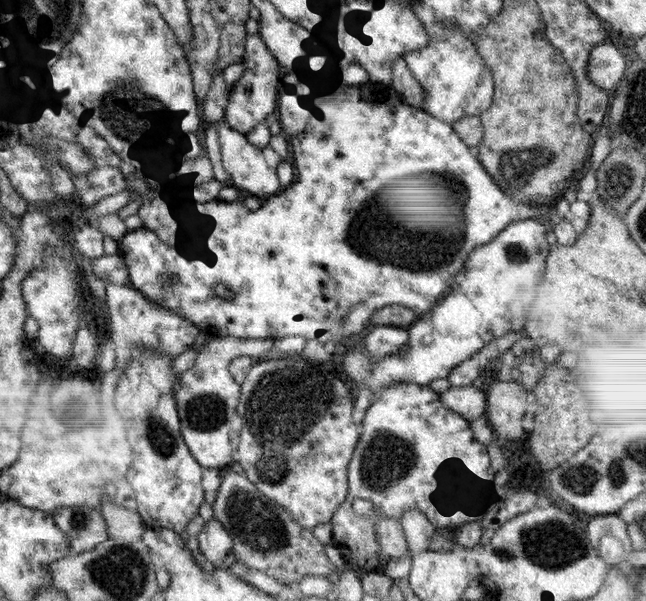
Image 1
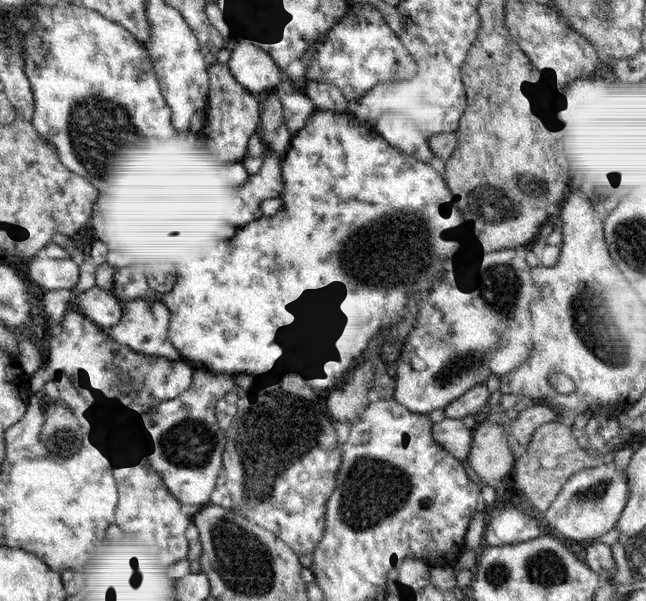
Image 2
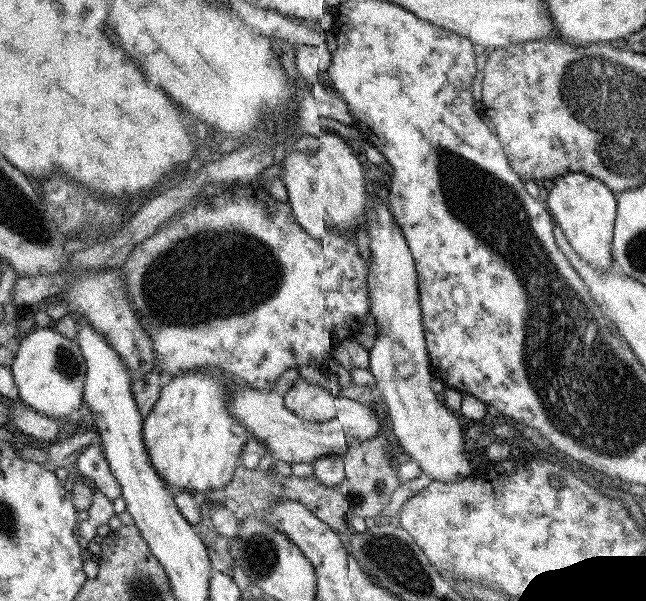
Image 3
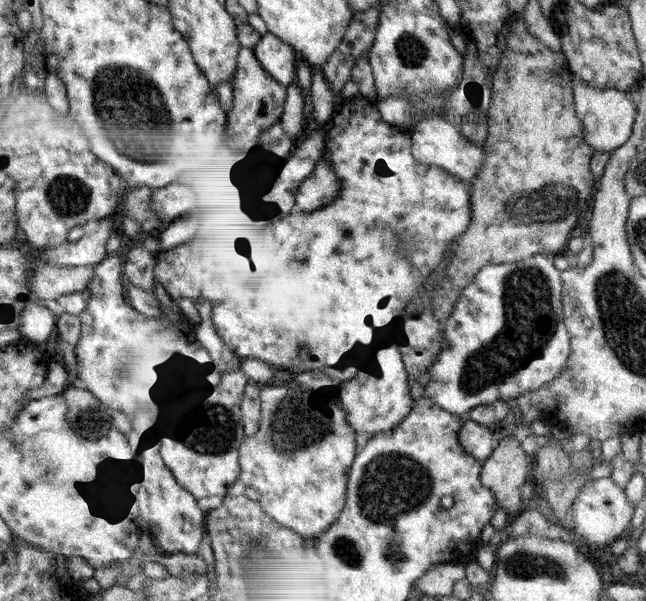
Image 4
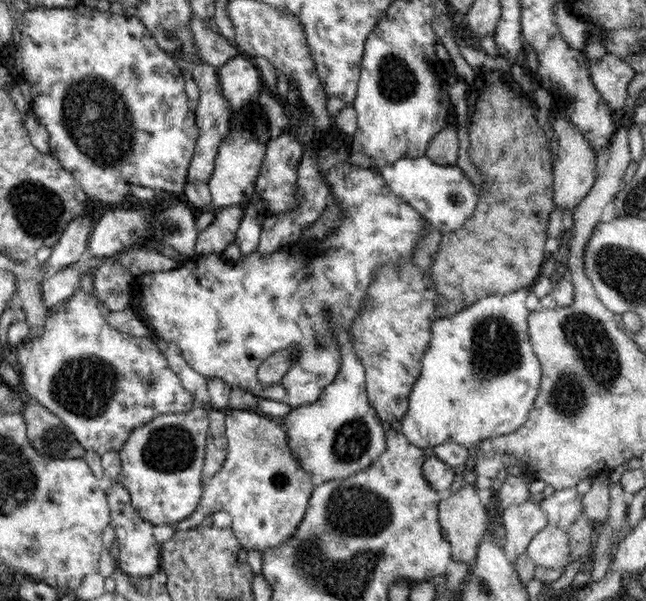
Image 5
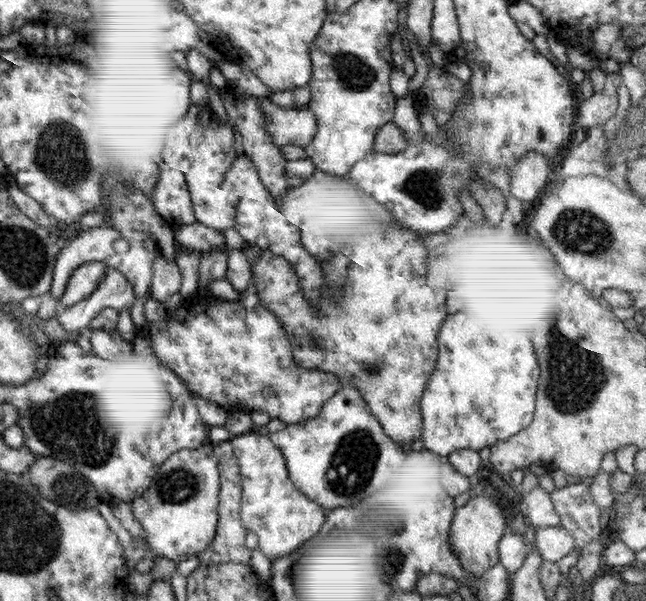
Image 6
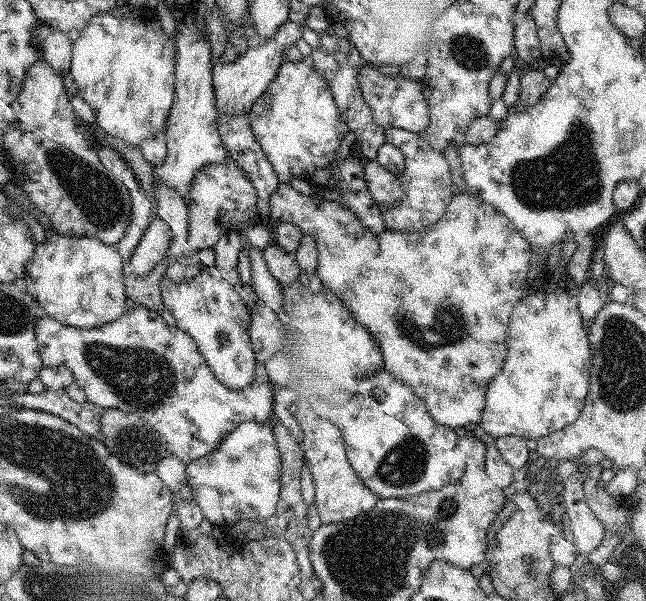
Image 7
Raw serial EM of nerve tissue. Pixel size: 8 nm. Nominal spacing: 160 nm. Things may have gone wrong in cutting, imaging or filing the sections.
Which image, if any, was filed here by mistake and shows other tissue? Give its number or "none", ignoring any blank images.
3

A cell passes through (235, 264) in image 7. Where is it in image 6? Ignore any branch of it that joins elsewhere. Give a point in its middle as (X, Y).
(167, 280)

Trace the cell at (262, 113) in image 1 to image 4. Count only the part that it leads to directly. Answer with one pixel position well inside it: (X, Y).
(258, 101)

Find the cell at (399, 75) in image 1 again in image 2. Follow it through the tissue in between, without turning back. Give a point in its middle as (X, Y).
(403, 133)

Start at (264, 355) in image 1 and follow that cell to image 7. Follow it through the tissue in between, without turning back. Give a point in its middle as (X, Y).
(241, 482)

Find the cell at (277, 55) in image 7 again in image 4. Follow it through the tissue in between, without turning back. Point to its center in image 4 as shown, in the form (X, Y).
(278, 57)

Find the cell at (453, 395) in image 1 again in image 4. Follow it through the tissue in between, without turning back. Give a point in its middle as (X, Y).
(478, 440)

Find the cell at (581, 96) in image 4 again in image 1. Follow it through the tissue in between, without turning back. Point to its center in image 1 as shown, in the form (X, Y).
(607, 66)

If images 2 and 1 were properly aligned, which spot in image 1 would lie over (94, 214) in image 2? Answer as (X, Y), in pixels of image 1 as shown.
(112, 179)

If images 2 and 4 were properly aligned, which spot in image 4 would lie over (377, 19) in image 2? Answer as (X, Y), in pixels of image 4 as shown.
(417, 15)

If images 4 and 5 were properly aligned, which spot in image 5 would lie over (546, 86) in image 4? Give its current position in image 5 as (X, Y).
(523, 121)

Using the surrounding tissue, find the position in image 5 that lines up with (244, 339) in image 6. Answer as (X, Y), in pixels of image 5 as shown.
(247, 314)

